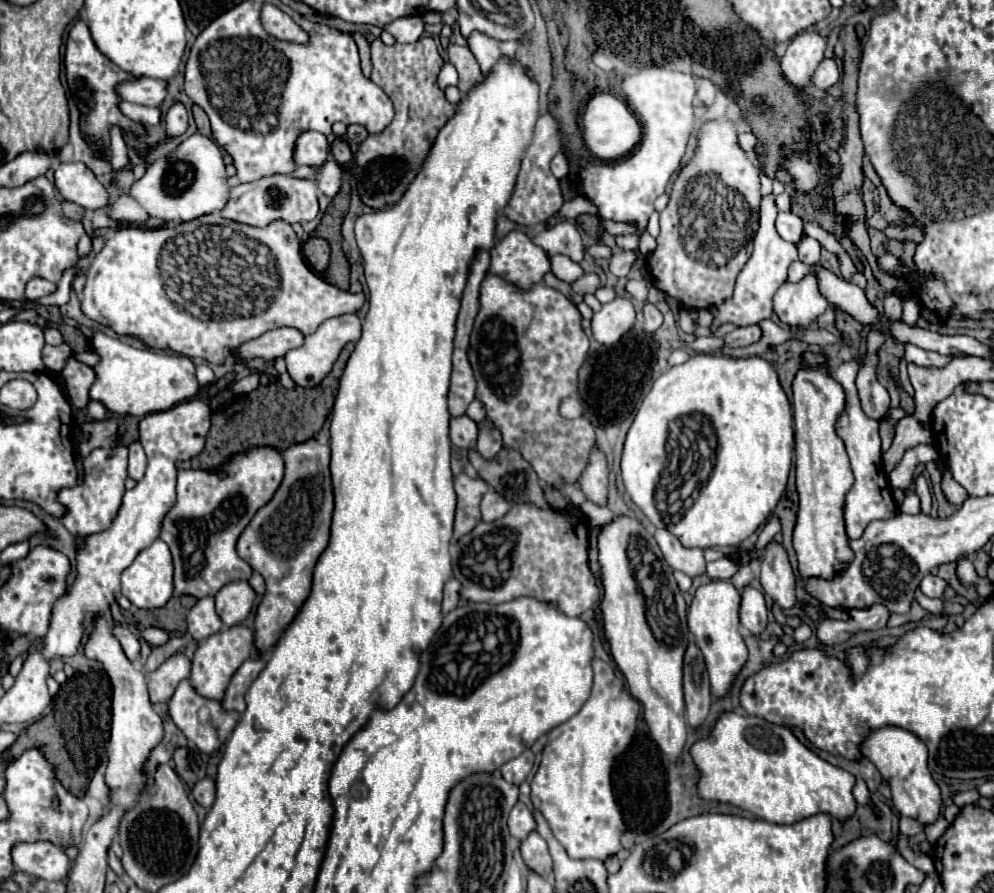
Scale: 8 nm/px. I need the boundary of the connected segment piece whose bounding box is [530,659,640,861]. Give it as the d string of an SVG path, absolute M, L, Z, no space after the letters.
M594 659L594 685L592 695L584 703L584 707L566 723L558 725L548 733L550 743L544 747L542 763L538 767L538 773L532 779L532 805L538 809L544 819L548 821L554 837L560 841L560 845L566 849L566 853L572 859L598 859L606 861L608 857L616 855L622 849L620 837L626 829L622 813L614 801L612 795L612 783L610 783L610 767L614 763L614 757L624 753L634 737L636 731L636 719L640 713L640 703L628 693L622 691L624 683L614 675L612 667L606 665L600 659Z

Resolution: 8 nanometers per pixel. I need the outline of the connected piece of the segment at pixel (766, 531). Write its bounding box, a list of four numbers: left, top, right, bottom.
[756,517,782,549]

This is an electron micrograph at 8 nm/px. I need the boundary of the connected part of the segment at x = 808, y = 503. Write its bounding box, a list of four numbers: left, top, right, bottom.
[792,353,854,577]

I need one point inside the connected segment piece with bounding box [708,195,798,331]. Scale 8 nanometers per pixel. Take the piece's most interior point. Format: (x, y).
(765, 272)

